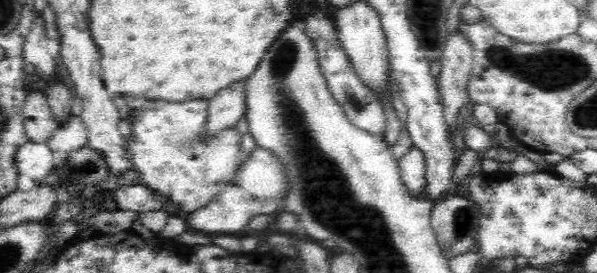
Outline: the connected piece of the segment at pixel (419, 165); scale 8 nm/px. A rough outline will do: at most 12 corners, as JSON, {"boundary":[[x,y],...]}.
{"boundary":[[412,148],[398,160],[410,196],[426,194],[426,154]]}

